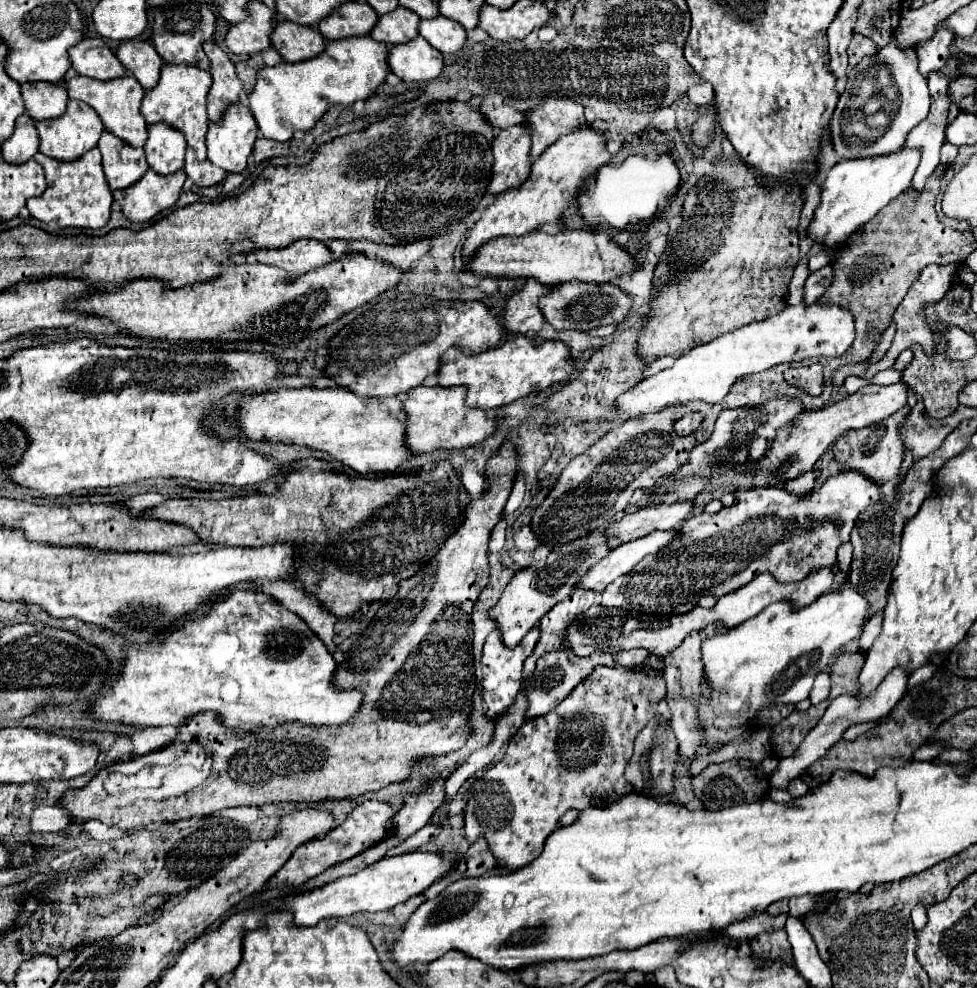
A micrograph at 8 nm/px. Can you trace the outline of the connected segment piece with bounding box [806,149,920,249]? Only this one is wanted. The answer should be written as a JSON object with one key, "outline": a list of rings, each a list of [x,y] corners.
{"outline":[[[900,149],[896,155],[882,155],[876,159],[848,159],[838,161],[822,185],[820,205],[806,229],[806,237],[828,249],[840,249],[846,239],[866,225],[882,207],[894,201],[900,193],[910,189],[910,181],[920,163],[918,149]]]}

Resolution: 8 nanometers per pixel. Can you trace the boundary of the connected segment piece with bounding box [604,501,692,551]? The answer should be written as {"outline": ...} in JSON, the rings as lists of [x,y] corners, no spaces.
{"outline":[[[680,501],[676,505],[660,505],[660,507],[648,507],[640,509],[632,515],[624,515],[618,521],[610,523],[604,529],[608,549],[616,549],[622,543],[628,543],[632,539],[640,539],[652,531],[668,531],[678,529],[690,515],[692,503]]]}

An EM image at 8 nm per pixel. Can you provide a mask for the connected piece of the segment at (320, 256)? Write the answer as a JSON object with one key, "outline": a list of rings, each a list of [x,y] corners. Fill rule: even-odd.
{"outline":[[[300,239],[292,243],[292,247],[284,247],[284,251],[256,251],[254,255],[264,265],[284,269],[292,281],[316,267],[324,267],[326,263],[334,261],[330,249],[324,243],[316,243],[314,239]]]}

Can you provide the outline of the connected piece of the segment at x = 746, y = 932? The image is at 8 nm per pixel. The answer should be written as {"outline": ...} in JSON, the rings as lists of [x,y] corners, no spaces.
{"outline":[[[752,915],[752,919],[746,919],[744,923],[736,923],[736,927],[728,927],[728,931],[722,931],[728,937],[736,937],[736,939],[750,939],[754,935],[760,935],[764,931],[770,929],[782,929],[784,927],[784,919],[788,915]]]}

